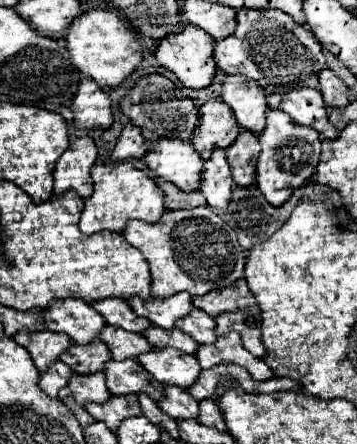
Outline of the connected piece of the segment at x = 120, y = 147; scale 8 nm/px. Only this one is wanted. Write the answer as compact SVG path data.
M126 123L122 127L122 133L114 145L112 161L124 161L124 159L140 159L148 151L148 141L142 141L142 133L136 125Z

